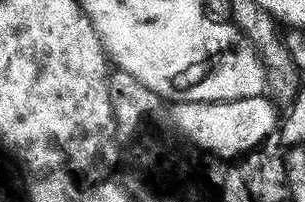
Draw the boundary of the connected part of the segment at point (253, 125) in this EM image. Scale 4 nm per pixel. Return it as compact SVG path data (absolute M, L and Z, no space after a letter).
M261 94L237 100L219 100L218 102L173 103L170 111L172 120L185 138L198 146L203 152L225 158L243 158L249 152L257 151L271 136L278 132L277 105L267 95Z

